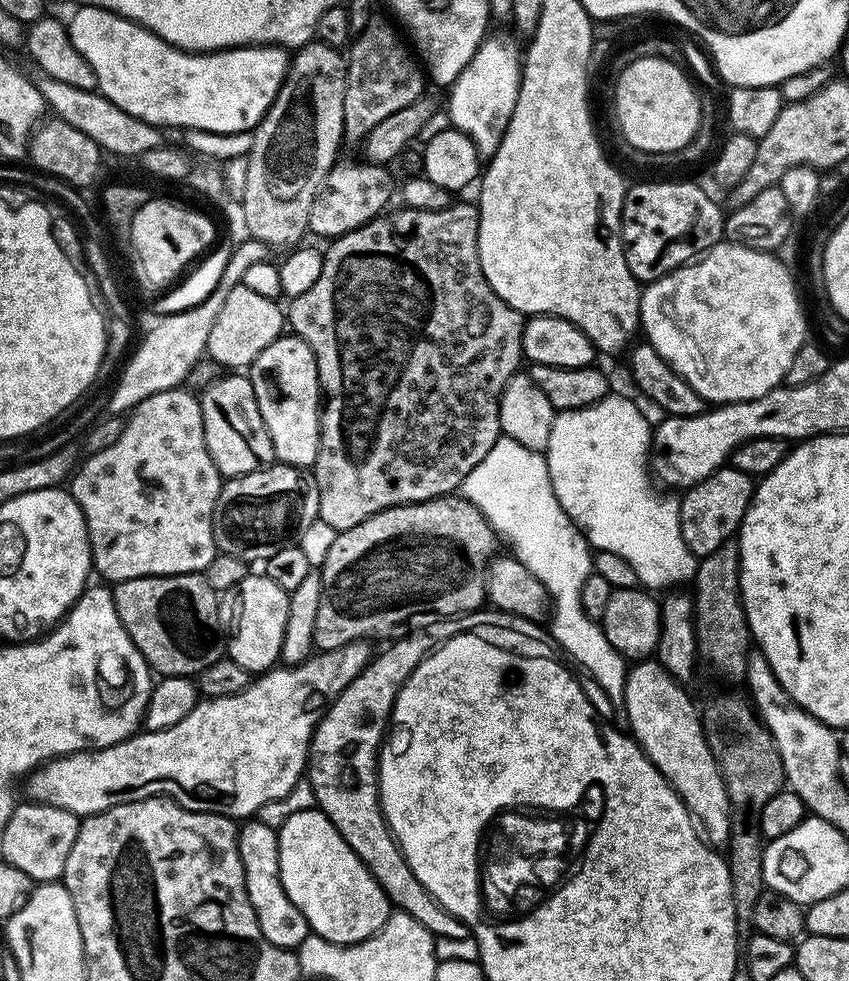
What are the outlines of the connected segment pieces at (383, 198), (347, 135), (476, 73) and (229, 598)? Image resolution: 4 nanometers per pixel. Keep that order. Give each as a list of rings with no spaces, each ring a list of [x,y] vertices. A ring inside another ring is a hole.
[[[341,159],[333,164],[332,169],[326,174],[326,178],[314,198],[314,202],[310,206],[308,232],[311,235],[328,236],[327,238],[345,236],[347,232],[352,232],[354,229],[362,227],[363,224],[368,224],[371,220],[376,219],[389,207],[387,204],[392,200],[392,176],[388,173],[389,169],[385,165],[367,162],[355,164],[352,160],[343,160]]]
[[[374,18],[366,26],[366,30],[355,33],[350,47],[346,52],[348,77],[346,78],[346,94],[344,95],[344,140],[363,141],[365,136],[382,122],[382,118],[390,118],[402,106],[410,106],[425,95],[426,73],[413,49],[406,43],[405,37],[398,31],[395,23],[387,24],[380,18]]]
[[[489,35],[478,46],[474,58],[458,74],[458,78],[450,85],[452,92],[448,96],[448,116],[451,127],[456,128],[462,134],[466,134],[474,142],[474,146],[480,151],[481,157],[490,158],[498,150],[502,142],[502,134],[506,134],[506,126],[514,114],[514,102],[518,102],[518,90],[520,89],[520,73],[522,71],[522,56],[516,48],[504,36]]]
[[[250,574],[219,597],[220,627],[226,641],[227,659],[251,674],[263,674],[280,660],[282,634],[286,634],[288,593],[263,574]]]

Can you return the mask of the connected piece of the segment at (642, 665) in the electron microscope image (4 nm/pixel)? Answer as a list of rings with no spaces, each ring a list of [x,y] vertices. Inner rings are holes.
[[[645,658],[633,663],[628,668],[624,687],[627,727],[648,761],[679,794],[689,816],[702,829],[703,839],[709,845],[724,846],[731,834],[727,786],[704,736],[701,713],[692,705],[688,691],[655,659]]]

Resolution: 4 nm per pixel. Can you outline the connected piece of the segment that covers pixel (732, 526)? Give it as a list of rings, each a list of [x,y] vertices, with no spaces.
[[[725,466],[695,484],[693,488],[687,489],[679,497],[682,538],[697,558],[714,554],[718,546],[722,546],[739,533],[740,523],[750,506],[753,491],[753,477],[742,474],[742,470]]]

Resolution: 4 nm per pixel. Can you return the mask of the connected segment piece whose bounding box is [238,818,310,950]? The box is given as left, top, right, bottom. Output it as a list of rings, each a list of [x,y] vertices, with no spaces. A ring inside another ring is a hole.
[[[252,818],[241,823],[238,831],[238,850],[242,858],[246,894],[250,898],[250,906],[254,906],[254,914],[258,918],[258,926],[262,926],[262,934],[276,948],[299,949],[300,943],[310,935],[310,929],[298,906],[294,906],[294,902],[286,898],[286,890],[282,890],[277,829],[266,826],[259,818]]]

